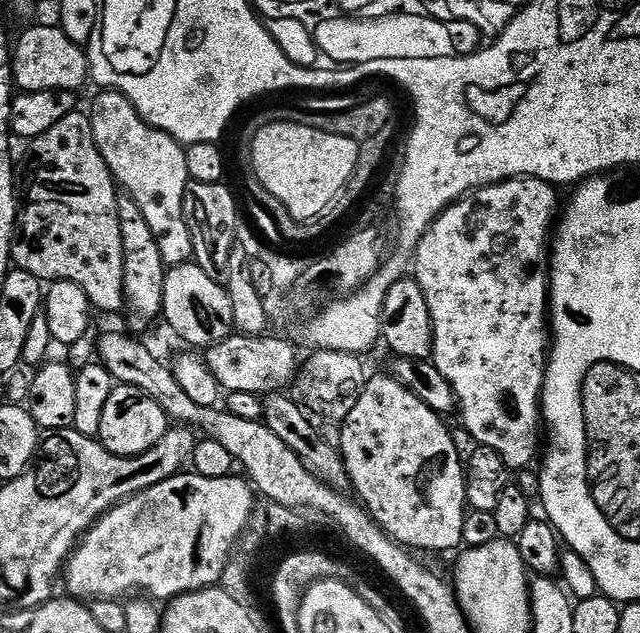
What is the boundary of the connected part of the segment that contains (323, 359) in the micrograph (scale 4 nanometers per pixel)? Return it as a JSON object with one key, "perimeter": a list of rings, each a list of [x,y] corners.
{"perimeter":[[[319,349],[313,353],[307,361],[305,359],[299,365],[288,396],[316,418],[318,416],[334,424],[341,423],[346,420],[349,412],[352,412],[360,398],[360,392],[366,387],[368,371],[365,370],[363,359],[359,355]]]}

